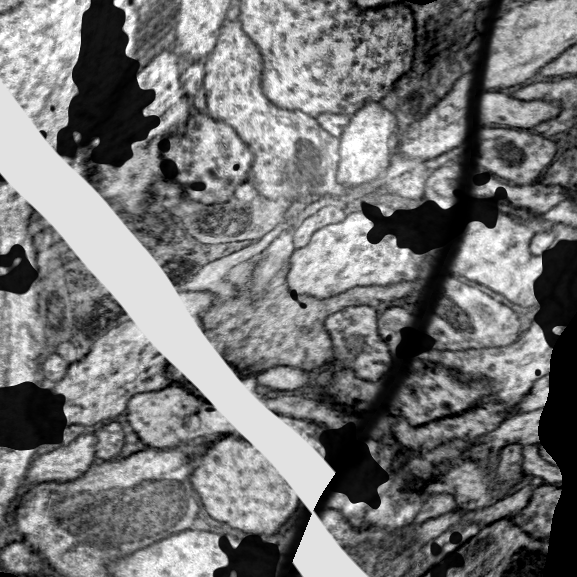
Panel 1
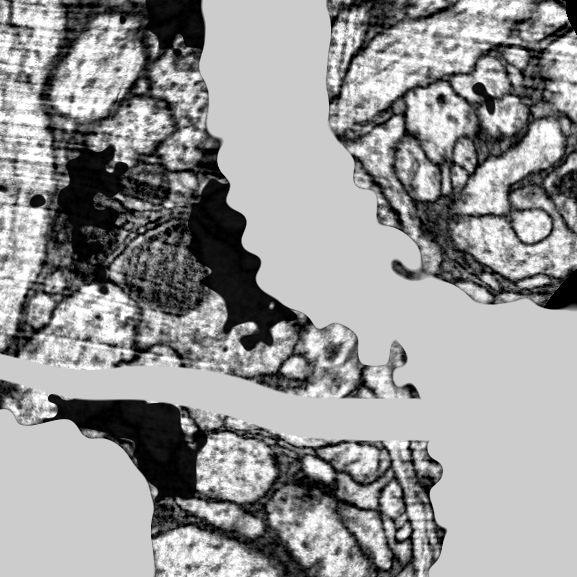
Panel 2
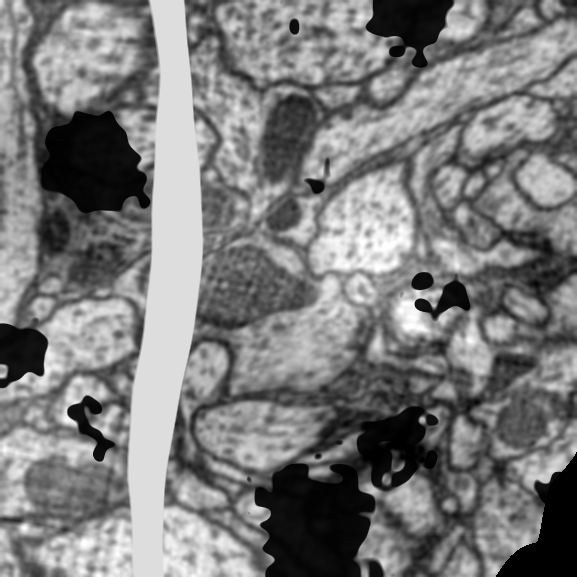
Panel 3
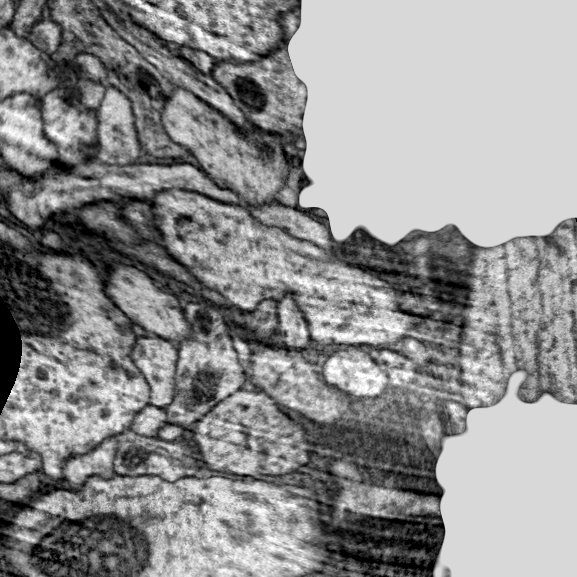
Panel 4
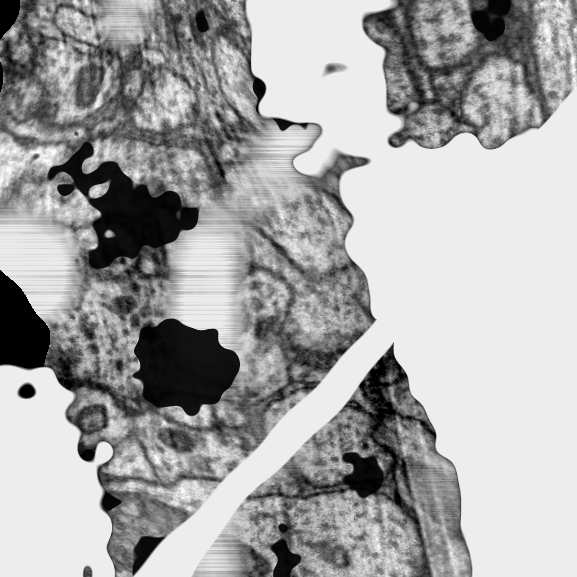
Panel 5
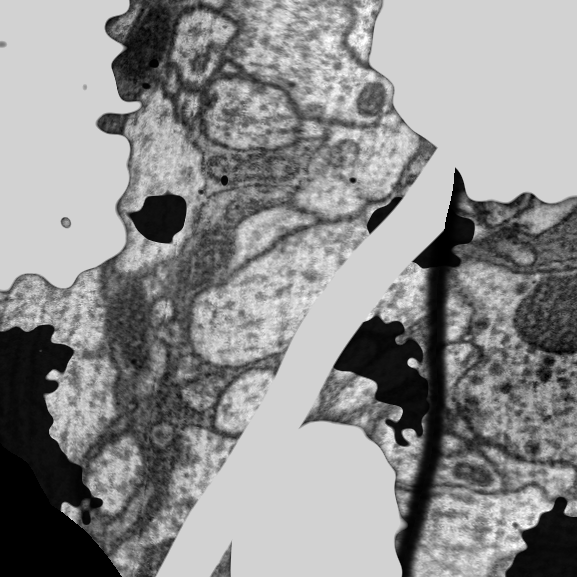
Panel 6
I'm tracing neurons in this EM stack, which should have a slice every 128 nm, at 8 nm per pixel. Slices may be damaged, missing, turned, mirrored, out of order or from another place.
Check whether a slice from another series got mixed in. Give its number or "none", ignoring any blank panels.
none

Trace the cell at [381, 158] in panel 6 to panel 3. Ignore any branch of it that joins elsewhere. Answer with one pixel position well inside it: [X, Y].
[457, 20]

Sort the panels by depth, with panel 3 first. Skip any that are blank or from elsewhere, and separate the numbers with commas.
3, 2, 1, 5, 4, 6

